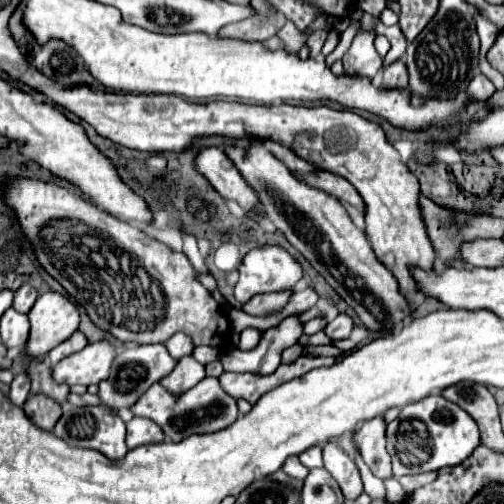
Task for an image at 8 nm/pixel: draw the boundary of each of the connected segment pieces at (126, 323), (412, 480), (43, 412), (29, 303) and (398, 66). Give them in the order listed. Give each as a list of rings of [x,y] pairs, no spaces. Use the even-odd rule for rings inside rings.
[[[19,177],[7,185],[5,201],[9,207],[15,209],[27,239],[33,243],[41,267],[51,277],[55,277],[77,303],[87,309],[87,315],[99,329],[111,333],[119,341],[135,343],[165,343],[171,335],[183,331],[193,339],[193,345],[211,345],[217,349],[227,349],[227,315],[199,283],[197,273],[185,253],[173,251],[171,247],[153,239],[135,225],[113,217],[111,213],[95,207],[91,201],[53,183]]]
[[[423,473],[423,475],[411,475],[411,477],[401,477],[401,479],[399,479],[399,483],[403,485],[403,489],[405,489],[407,493],[411,493],[411,491],[419,489],[421,485],[427,485],[427,483],[431,483],[431,481],[435,479],[435,475],[437,475],[437,473]]]
[[[29,395],[23,409],[35,421],[35,425],[47,431],[51,431],[61,417],[61,407],[47,395]]]
[[[23,285],[17,289],[15,293],[15,301],[13,301],[13,309],[19,313],[29,313],[29,309],[33,307],[37,299],[37,291],[31,285]]]
[[[399,59],[391,65],[385,65],[385,69],[383,69],[383,87],[405,89],[407,81],[409,81],[409,75],[407,75],[405,59]]]

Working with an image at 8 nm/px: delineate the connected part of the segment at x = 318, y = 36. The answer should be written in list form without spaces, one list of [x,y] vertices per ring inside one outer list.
[[[317,30],[307,39],[306,45],[309,47],[309,57],[316,57],[320,52],[327,38],[327,30]]]

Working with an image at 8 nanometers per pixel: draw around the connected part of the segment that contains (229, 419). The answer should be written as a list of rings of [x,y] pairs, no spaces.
[[[205,377],[191,391],[187,391],[179,397],[167,393],[164,387],[155,383],[147,389],[147,393],[141,395],[141,399],[131,407],[131,411],[133,411],[133,415],[155,421],[163,429],[163,433],[169,441],[181,441],[195,433],[203,435],[203,433],[221,431],[221,429],[229,427],[239,415],[237,401],[233,397],[227,397],[227,393],[223,391],[223,387],[219,385],[219,381],[215,377]]]

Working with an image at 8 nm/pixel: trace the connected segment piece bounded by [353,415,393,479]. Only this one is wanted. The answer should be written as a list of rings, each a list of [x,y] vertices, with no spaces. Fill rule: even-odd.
[[[381,415],[381,417],[375,417],[375,419],[363,423],[363,427],[353,437],[355,445],[361,449],[361,455],[367,463],[367,467],[371,467],[371,473],[379,479],[393,477],[391,455],[385,449],[385,445],[387,445],[385,429],[387,429],[387,425]]]

